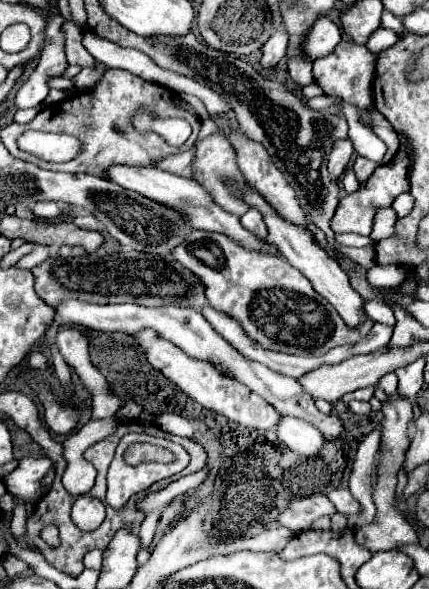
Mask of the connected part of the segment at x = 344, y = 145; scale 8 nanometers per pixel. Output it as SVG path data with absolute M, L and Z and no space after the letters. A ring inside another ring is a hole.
M349 138L337 140L333 144L335 146L331 148L331 154L329 154L329 172L331 172L333 180L339 180L339 176L345 172L347 164L349 164L349 158L353 154L353 144L351 144Z

